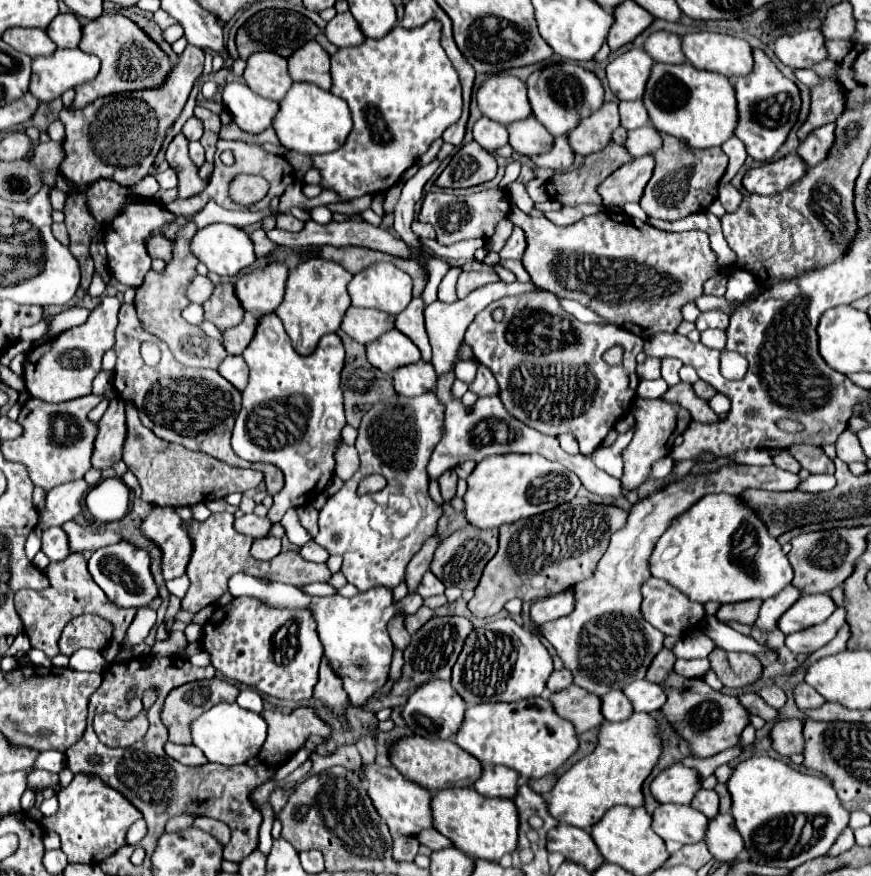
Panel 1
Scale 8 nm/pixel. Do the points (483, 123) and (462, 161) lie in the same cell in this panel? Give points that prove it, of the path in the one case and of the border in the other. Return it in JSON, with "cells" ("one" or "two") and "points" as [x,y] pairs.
{"cells":"two","points":[[473,141],[479,144],[481,148],[484,148],[485,150],[488,150],[490,153],[495,154]]}

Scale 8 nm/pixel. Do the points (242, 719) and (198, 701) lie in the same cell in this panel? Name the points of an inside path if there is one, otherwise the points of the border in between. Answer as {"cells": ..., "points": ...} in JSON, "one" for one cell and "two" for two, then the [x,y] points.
{"cells":"two","points":[[192,743],[190,725],[196,717],[199,717],[203,712],[217,704],[236,703]]}

